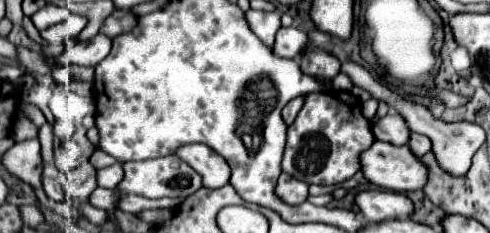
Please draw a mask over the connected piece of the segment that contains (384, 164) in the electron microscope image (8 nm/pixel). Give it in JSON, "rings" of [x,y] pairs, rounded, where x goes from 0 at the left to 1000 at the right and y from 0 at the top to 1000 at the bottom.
{"rings":[[[767,601],[743,652],[743,755],[788,815],[837,824],[861,815],[873,781],[873,712],[841,661],[837,627],[804,627]]]}

